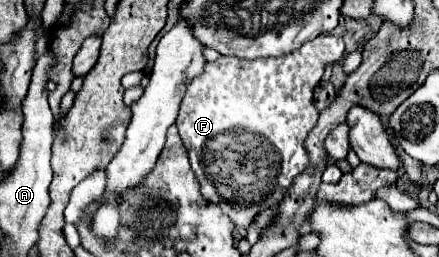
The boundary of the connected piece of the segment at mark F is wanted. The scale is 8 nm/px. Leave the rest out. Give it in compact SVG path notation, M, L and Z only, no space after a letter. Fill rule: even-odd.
M322 34L306 42L296 52L280 58L246 60L236 56L220 56L214 62L206 62L204 72L188 82L176 126L188 150L190 166L200 182L202 198L220 206L234 226L246 230L262 210L276 206L298 172L306 168L308 156L304 150L304 140L318 120L318 110L314 108L314 88L320 84L324 66L340 60L342 54L342 38ZM218 158L224 158L224 170L206 170L206 166Z

